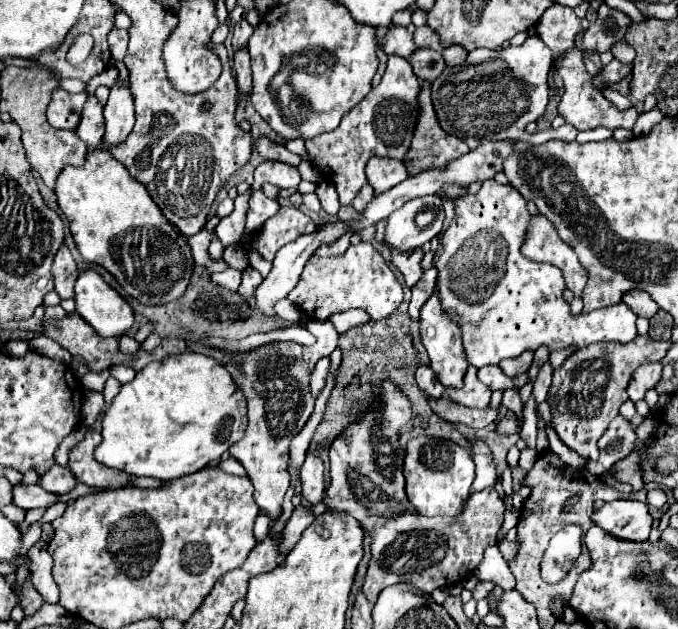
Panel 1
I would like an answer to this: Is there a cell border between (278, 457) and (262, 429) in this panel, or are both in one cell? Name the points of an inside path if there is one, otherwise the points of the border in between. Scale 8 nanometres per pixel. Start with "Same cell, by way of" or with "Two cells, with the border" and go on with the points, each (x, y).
Same cell, by way of (264, 446)

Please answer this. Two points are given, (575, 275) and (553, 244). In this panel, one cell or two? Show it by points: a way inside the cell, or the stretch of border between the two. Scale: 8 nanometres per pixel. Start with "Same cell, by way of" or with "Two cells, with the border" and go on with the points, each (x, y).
Same cell, by way of (570, 261)

